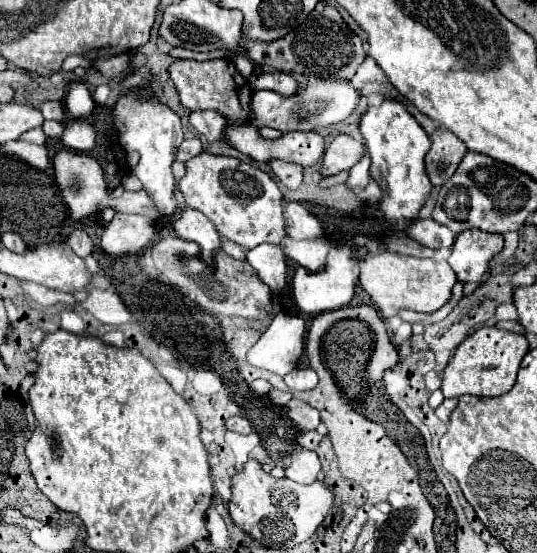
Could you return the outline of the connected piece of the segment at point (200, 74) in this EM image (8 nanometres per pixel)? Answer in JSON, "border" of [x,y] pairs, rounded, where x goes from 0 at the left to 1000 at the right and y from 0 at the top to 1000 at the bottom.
{"border":[[[331,107],[317,121],[317,139],[335,168],[335,183],[343,193],[365,201],[365,197],[402,197],[421,208],[425,226],[458,222],[466,204],[466,161],[458,143],[447,136],[447,172],[436,150],[439,121],[425,107],[395,107],[395,110],[358,110],[358,107]]]}

